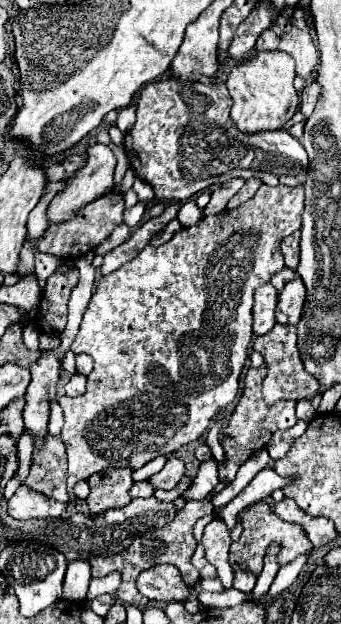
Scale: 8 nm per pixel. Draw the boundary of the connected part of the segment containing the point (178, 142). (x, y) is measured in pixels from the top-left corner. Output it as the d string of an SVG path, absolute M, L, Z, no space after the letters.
M169 78L151 82L141 90L137 100L137 122L129 132L125 132L123 148L131 168L135 170L135 176L153 188L157 200L185 202L195 194L203 192L205 188L227 182L237 176L245 180L255 176L269 186L279 184L297 186L305 182L309 158L303 144L297 138L293 138L287 130L255 134L245 134L237 130L229 116L231 104L233 102L227 92L227 86L219 82L203 84L203 82L179 82L175 78Z

